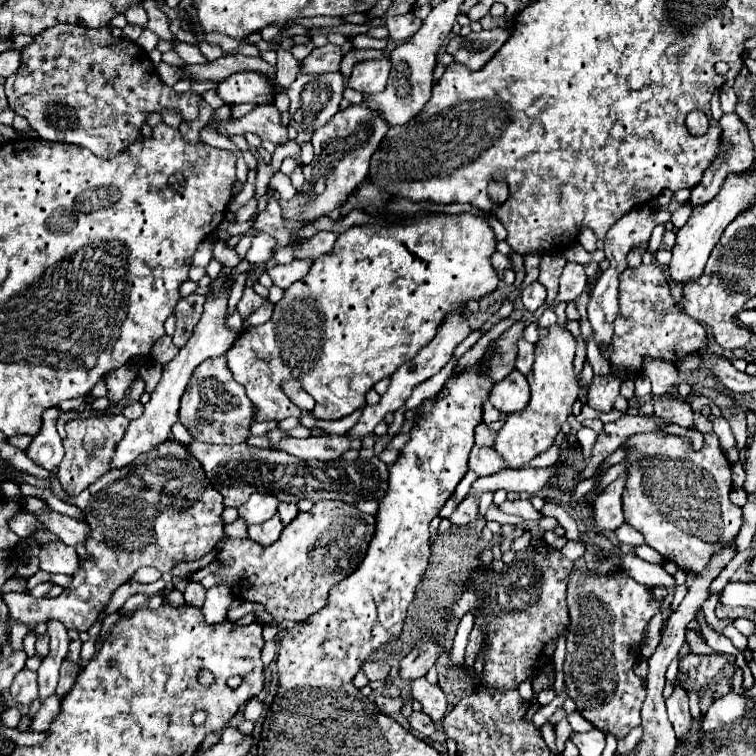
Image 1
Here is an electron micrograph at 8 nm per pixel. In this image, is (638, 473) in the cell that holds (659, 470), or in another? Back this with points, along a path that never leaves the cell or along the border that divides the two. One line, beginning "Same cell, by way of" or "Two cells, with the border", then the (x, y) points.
Same cell, by way of (638, 472)

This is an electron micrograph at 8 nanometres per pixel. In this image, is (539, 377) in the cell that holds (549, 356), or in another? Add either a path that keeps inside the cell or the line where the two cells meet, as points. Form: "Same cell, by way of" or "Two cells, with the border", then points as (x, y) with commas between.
Same cell, by way of (549, 370)

